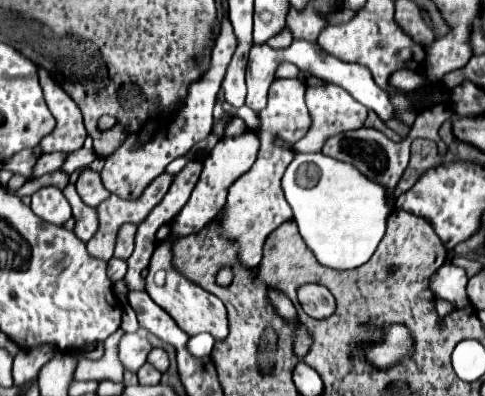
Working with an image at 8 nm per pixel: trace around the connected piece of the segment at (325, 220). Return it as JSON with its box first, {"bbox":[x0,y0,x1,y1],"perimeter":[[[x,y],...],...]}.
{"bbox":[283,149,393,271],"perimeter":[[[293,149],[293,153],[295,157],[283,175],[283,191],[287,203],[293,209],[293,219],[299,225],[299,233],[305,245],[313,251],[317,261],[329,269],[347,271],[361,267],[371,259],[377,245],[381,243],[387,227],[387,217],[393,211],[393,205],[387,201],[385,185],[369,181],[353,165],[327,157],[323,153],[299,153],[297,149]]]}

